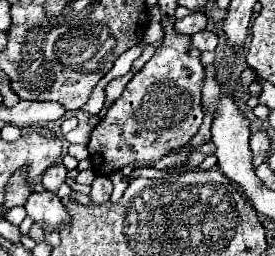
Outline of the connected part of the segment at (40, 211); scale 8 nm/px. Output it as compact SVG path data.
M48 190L32 192L24 208L28 216L32 216L34 222L42 222L46 230L58 230L62 224L66 224L66 210L60 198Z

